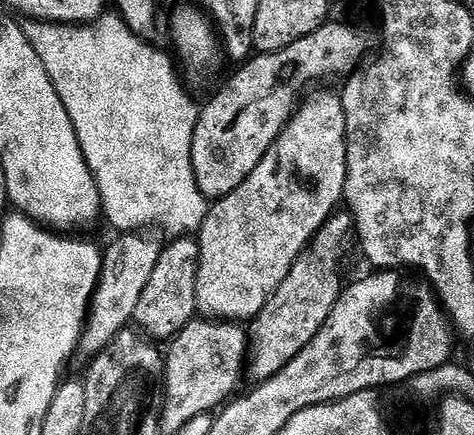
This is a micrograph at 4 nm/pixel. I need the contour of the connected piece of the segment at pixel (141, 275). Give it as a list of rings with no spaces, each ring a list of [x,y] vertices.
[[[123,232],[111,247],[106,247],[103,273],[99,276],[95,296],[91,300],[87,329],[79,341],[77,354],[80,359],[95,359],[120,332],[132,325],[141,292],[145,292],[145,284],[149,284],[149,276],[153,276],[153,268],[157,268],[161,249],[161,242],[149,235],[147,232]]]

